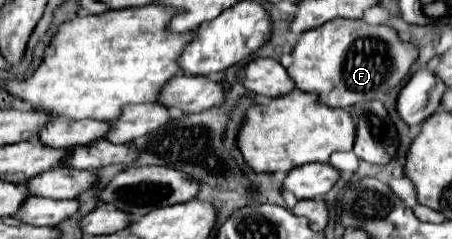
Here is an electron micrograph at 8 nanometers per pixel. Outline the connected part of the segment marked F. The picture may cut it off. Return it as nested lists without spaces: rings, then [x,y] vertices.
[[[333,20],[319,28],[303,32],[293,48],[293,64],[287,68],[295,88],[319,96],[319,104],[329,108],[349,108],[361,100],[375,96],[403,82],[417,50],[403,42],[389,26],[369,26],[361,20]]]

